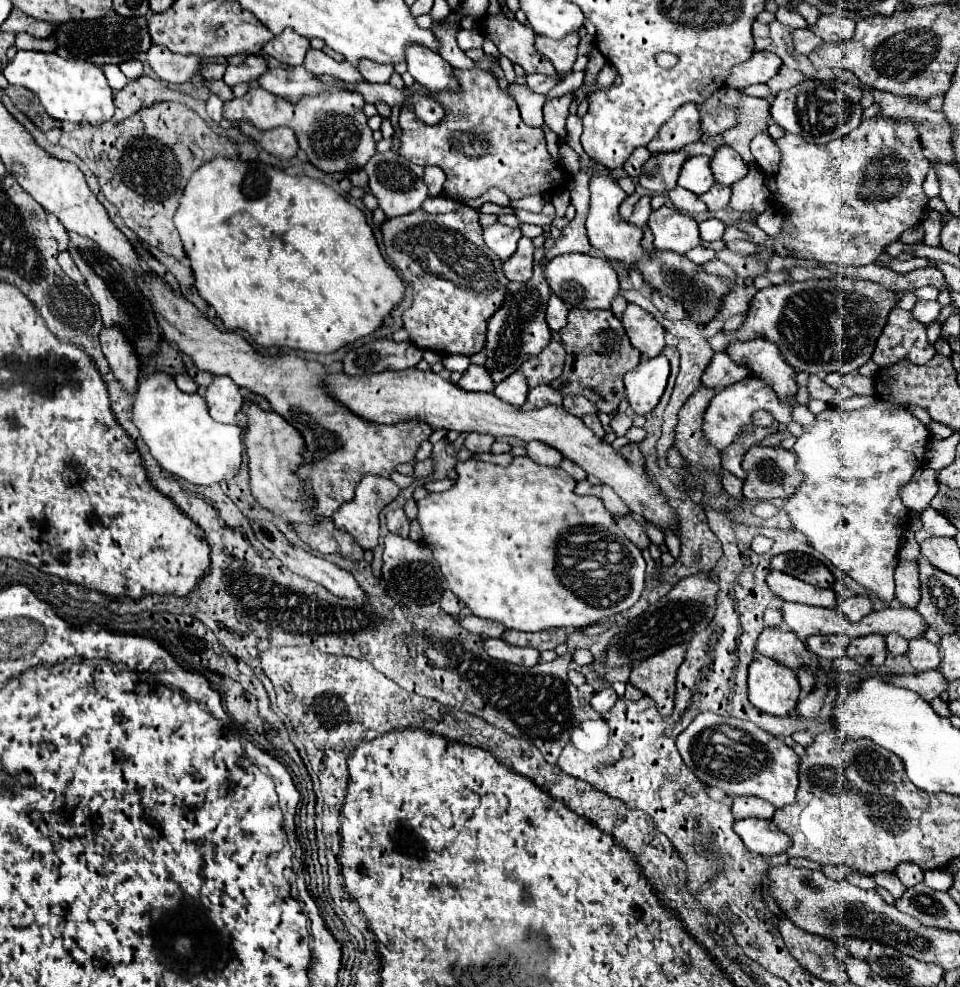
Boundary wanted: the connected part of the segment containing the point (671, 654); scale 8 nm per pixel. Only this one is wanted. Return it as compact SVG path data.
M674 645L632 669L630 683L644 695L654 699L656 709L662 717L668 717L674 709L676 671L684 661L684 653L686 645Z

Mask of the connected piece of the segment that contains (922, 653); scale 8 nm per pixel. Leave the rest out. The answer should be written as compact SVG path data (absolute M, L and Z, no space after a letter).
M924 637L912 639L910 641L910 649L908 649L908 657L912 667L920 673L920 671L930 671L930 669L938 669L940 661L942 661L942 653L940 647L936 647L934 643L930 643Z

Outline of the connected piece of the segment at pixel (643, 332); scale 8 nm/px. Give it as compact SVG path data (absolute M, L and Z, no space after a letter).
M628 303L622 325L626 329L626 335L630 343L644 355L656 357L664 349L664 327L642 307Z

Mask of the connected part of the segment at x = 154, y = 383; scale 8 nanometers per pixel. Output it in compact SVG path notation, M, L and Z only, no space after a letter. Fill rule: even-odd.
M154 373L138 385L132 411L132 423L140 429L152 457L168 473L194 485L212 485L236 477L242 465L242 429L214 421L200 393L186 395L176 387L170 375Z

